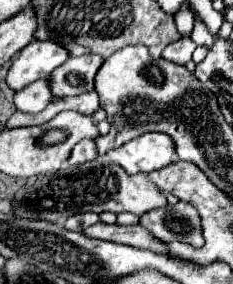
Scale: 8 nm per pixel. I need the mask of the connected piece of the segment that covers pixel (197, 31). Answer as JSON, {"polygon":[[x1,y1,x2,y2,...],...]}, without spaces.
{"polygon":[[196,16,196,24,194,24,194,34,192,34,190,38,196,42,197,46,206,44,206,46,210,48,210,44,212,44,212,36,210,36,210,32,206,30,206,26,198,20,198,16]]}

